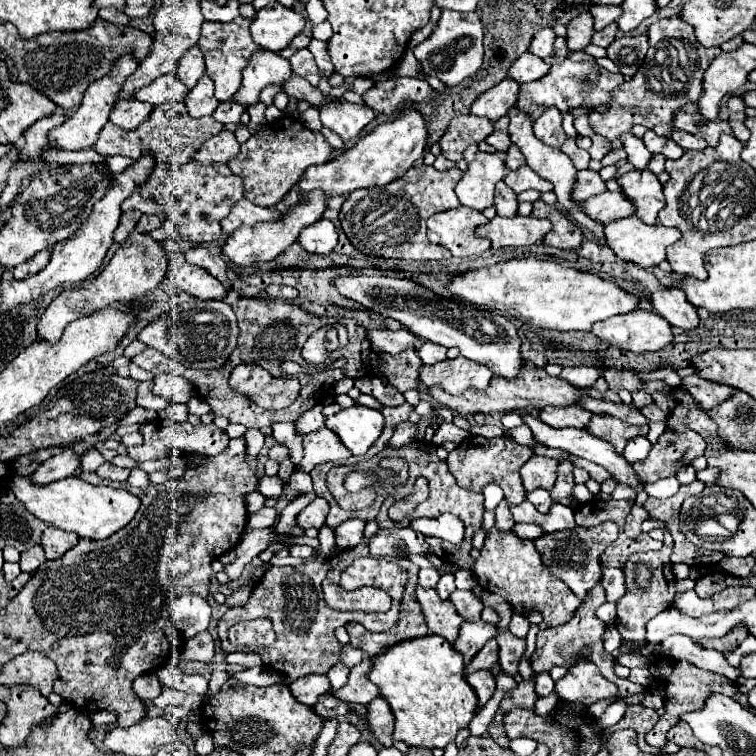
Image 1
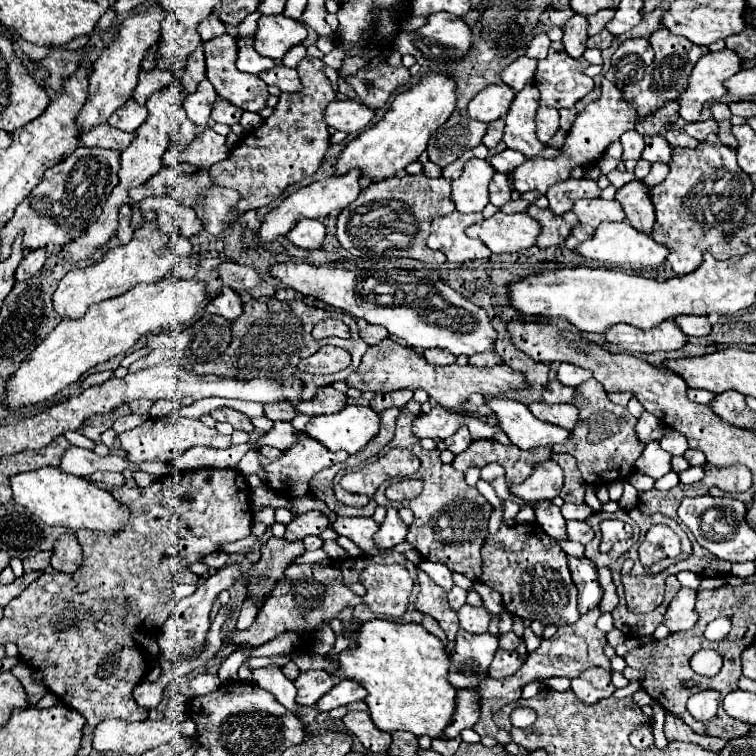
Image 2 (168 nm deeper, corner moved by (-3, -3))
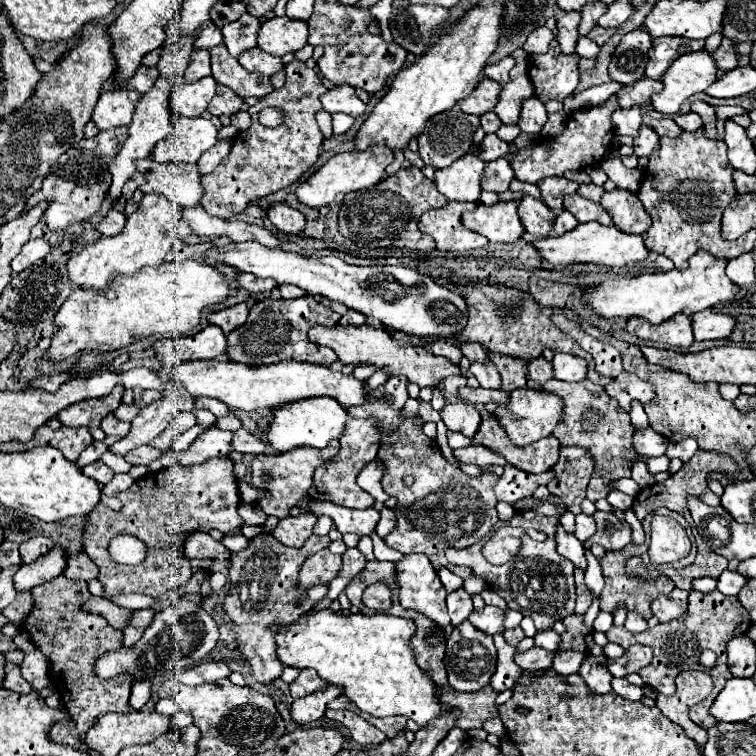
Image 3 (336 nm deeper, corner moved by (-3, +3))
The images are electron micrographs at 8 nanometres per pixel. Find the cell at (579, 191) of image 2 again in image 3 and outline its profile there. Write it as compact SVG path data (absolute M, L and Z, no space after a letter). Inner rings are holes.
M546 177L544 181L538 181L538 189L540 189L542 201L552 211L560 211L562 209L562 197L568 193L576 193L578 183L568 181L564 177Z

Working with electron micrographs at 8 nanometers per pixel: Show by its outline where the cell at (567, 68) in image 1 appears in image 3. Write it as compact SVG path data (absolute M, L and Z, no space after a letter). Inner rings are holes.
M556 41L550 43L548 53L528 57L528 77L534 85L534 95L540 101L564 101L572 95L580 77L578 61L576 53L564 55Z

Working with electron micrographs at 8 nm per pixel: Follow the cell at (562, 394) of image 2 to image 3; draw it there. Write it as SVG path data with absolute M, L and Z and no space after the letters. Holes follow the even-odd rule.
M536 357L528 363L528 373L532 381L544 385L548 379L552 379L552 365L544 357Z

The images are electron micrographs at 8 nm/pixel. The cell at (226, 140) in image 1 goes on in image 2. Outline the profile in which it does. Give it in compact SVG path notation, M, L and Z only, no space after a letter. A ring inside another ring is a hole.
M204 131L198 135L184 151L172 151L172 147L164 153L164 163L192 163L196 167L210 167L230 155L226 147L226 137L218 135L216 131Z

